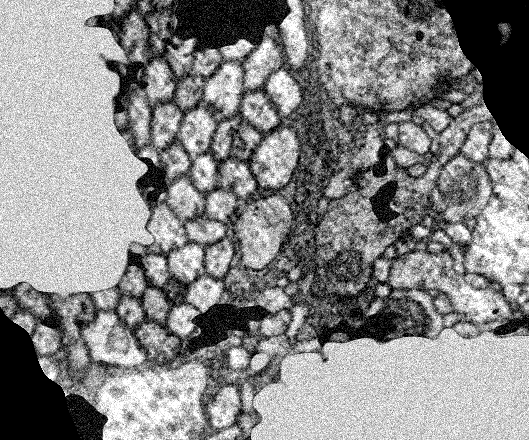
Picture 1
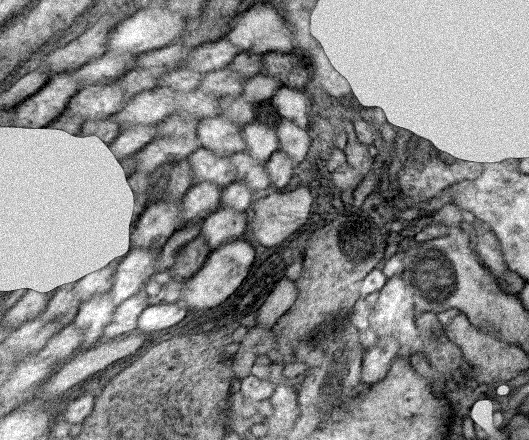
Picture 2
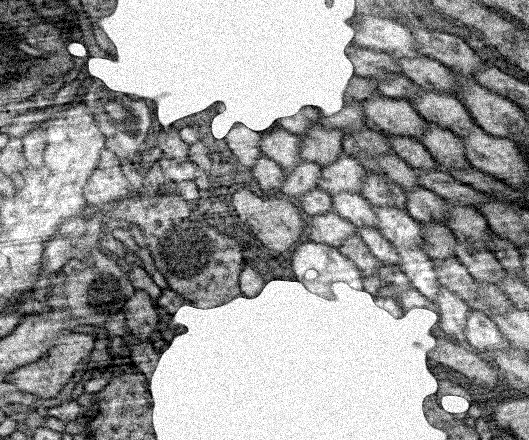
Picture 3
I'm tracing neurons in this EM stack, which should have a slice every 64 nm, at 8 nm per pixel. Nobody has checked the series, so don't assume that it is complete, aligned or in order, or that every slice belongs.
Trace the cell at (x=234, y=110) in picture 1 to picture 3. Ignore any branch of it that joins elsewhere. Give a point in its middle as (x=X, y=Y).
(x=414, y=264)

